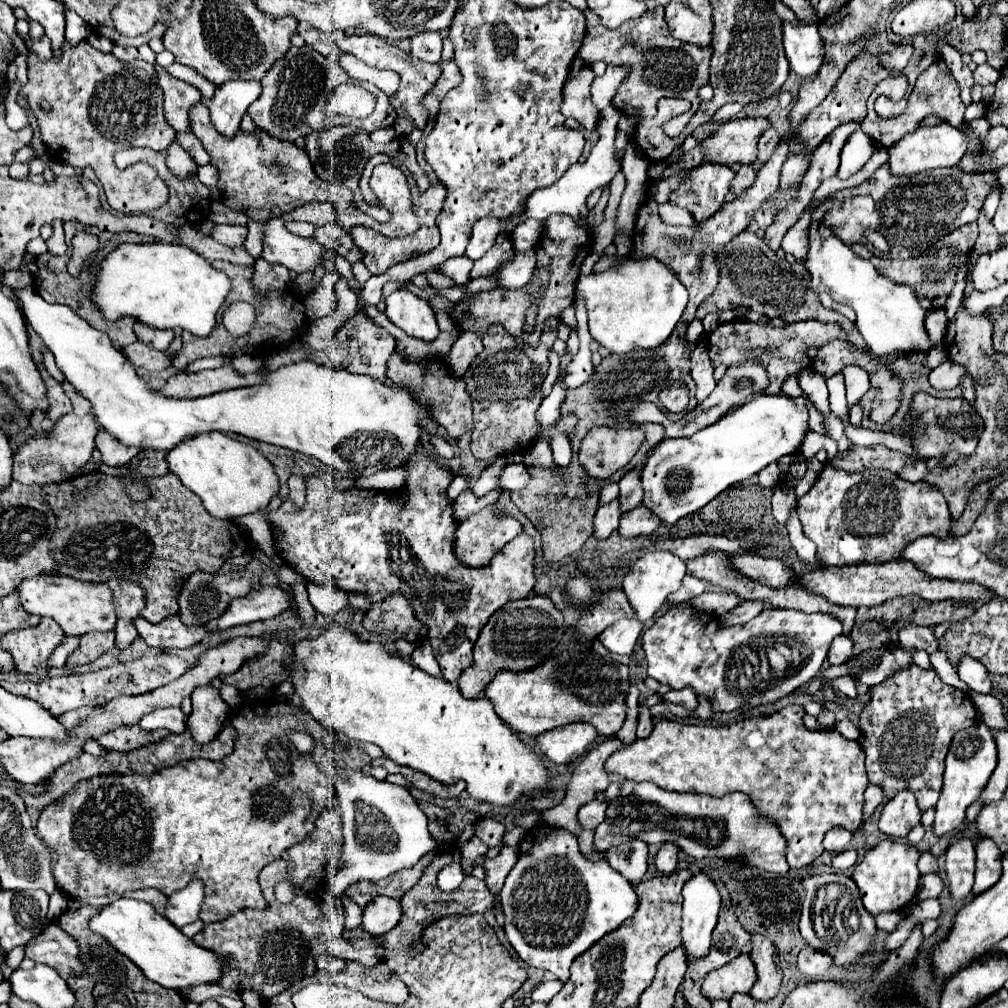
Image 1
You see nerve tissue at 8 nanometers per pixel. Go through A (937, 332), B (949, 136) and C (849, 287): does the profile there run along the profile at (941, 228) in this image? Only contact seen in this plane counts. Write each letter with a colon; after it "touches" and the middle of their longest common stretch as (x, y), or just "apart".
A: apart
B: touches (917, 173)
C: touches (833, 229)

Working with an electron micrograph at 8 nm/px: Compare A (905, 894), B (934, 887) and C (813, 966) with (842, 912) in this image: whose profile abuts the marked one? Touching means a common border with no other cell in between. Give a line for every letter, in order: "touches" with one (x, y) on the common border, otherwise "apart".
A: touches (860, 895)
B: apart
C: touches (822, 952)

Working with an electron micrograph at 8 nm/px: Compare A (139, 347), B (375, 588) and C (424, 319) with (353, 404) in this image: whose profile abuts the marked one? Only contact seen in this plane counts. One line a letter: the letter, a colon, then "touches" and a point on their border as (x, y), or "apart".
A: touches (128, 360)
B: touches (410, 456)
C: apart

